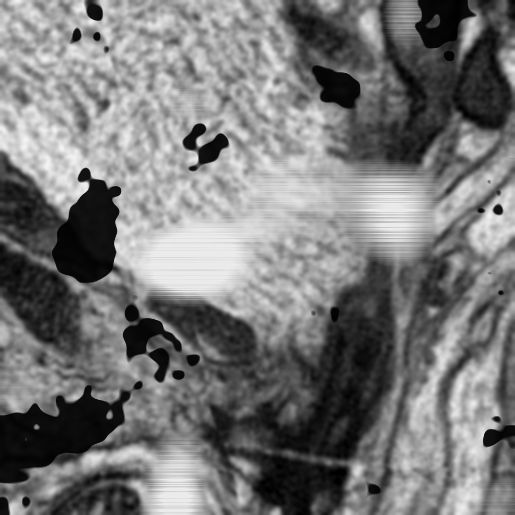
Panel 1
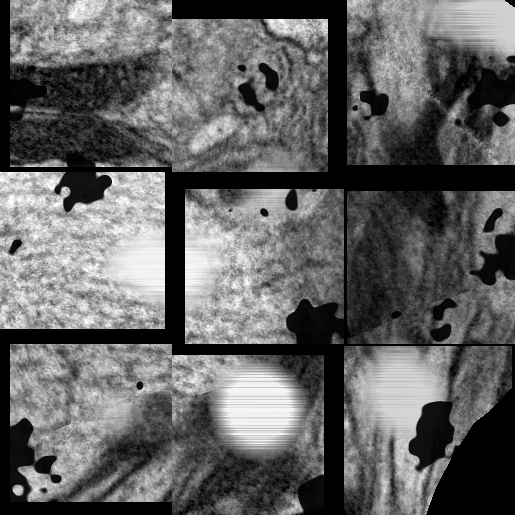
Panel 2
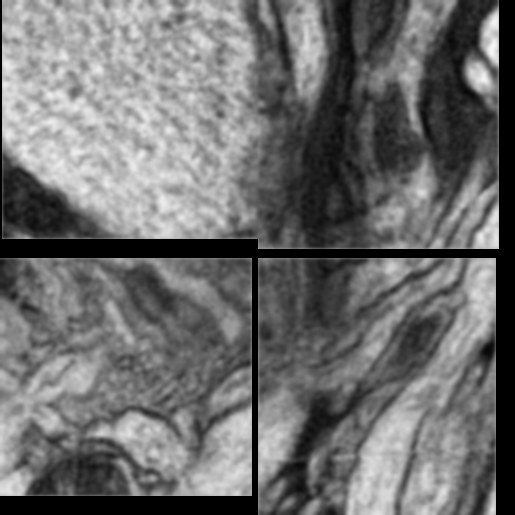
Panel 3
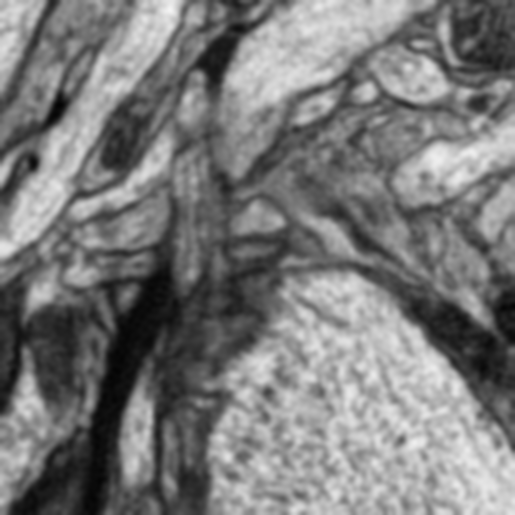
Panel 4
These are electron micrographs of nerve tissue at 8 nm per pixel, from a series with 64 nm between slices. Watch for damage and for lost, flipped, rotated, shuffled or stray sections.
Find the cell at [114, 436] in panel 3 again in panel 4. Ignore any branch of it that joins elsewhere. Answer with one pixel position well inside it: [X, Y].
[412, 76]

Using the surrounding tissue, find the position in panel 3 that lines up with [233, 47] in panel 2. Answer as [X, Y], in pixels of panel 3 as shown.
[89, 397]

